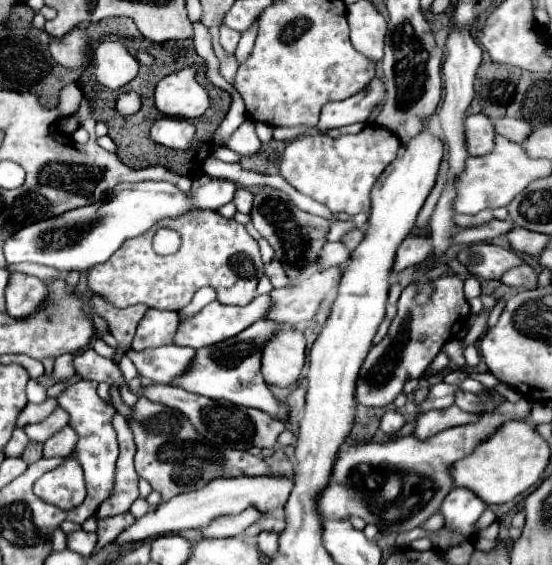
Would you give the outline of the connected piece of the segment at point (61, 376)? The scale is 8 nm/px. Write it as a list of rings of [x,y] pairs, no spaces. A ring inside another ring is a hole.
[[[64,354],[62,357],[58,357],[56,363],[54,363],[52,377],[42,375],[38,381],[44,383],[44,385],[55,385],[60,380],[70,379],[75,374],[74,367],[72,366],[73,357],[73,354]]]

